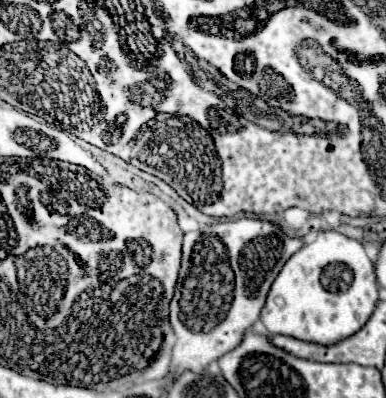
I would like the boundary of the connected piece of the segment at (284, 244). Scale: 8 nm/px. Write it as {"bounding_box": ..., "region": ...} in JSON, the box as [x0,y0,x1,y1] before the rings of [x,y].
{"bounding_box":[169,218,301,376],"region":[[[257,218],[217,222],[185,234],[183,262],[169,314],[179,336],[173,346],[169,376],[179,376],[185,370],[199,374],[213,360],[237,348],[245,330],[259,318],[267,292],[283,264],[301,246],[301,238],[289,238],[271,222]]]}

